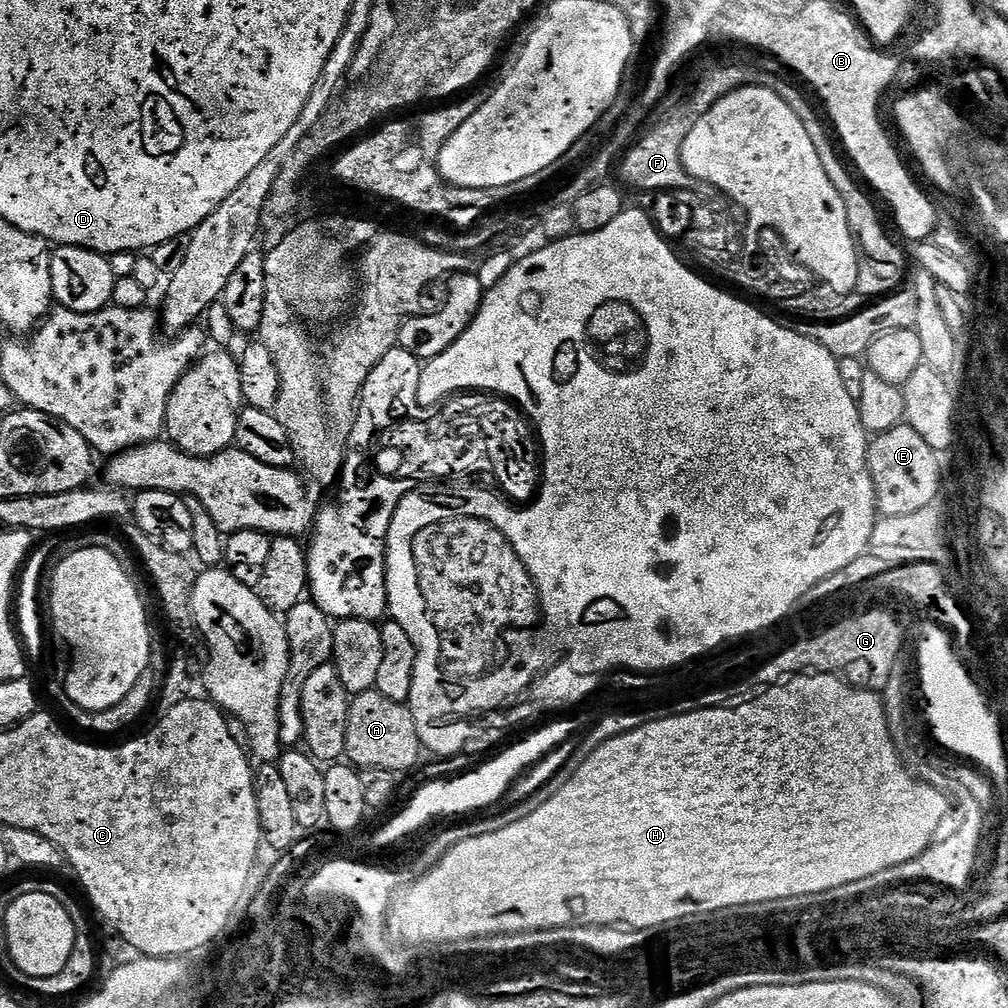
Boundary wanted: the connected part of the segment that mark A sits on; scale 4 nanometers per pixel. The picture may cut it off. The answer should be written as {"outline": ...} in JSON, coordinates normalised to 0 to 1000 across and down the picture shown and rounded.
{"outline":[[[372,685],[368,687],[354,687],[348,691],[347,720],[343,732],[345,741],[343,750],[354,763],[378,762],[379,764],[391,764],[398,768],[404,767],[404,762],[409,762],[417,754],[419,747],[419,726],[416,726],[415,716],[409,710],[408,701],[387,696],[387,692],[380,690]]]}

